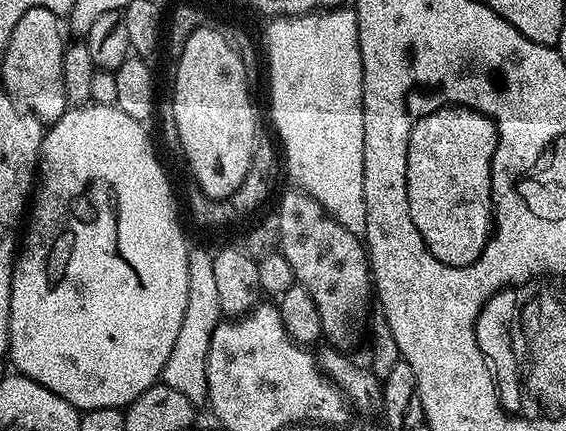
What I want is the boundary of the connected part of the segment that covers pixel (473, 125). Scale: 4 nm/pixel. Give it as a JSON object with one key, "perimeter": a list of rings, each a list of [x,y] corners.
{"perimeter":[[[446,106],[419,118],[411,130],[411,138],[407,142],[407,202],[411,210],[411,222],[415,222],[415,230],[423,238],[427,250],[439,262],[450,264],[456,268],[462,268],[468,264],[474,264],[479,254],[485,249],[485,244],[494,231],[493,223],[493,195],[491,194],[491,178],[493,177],[493,155],[497,149],[497,123],[489,116],[484,116],[474,108],[460,106]]]}

